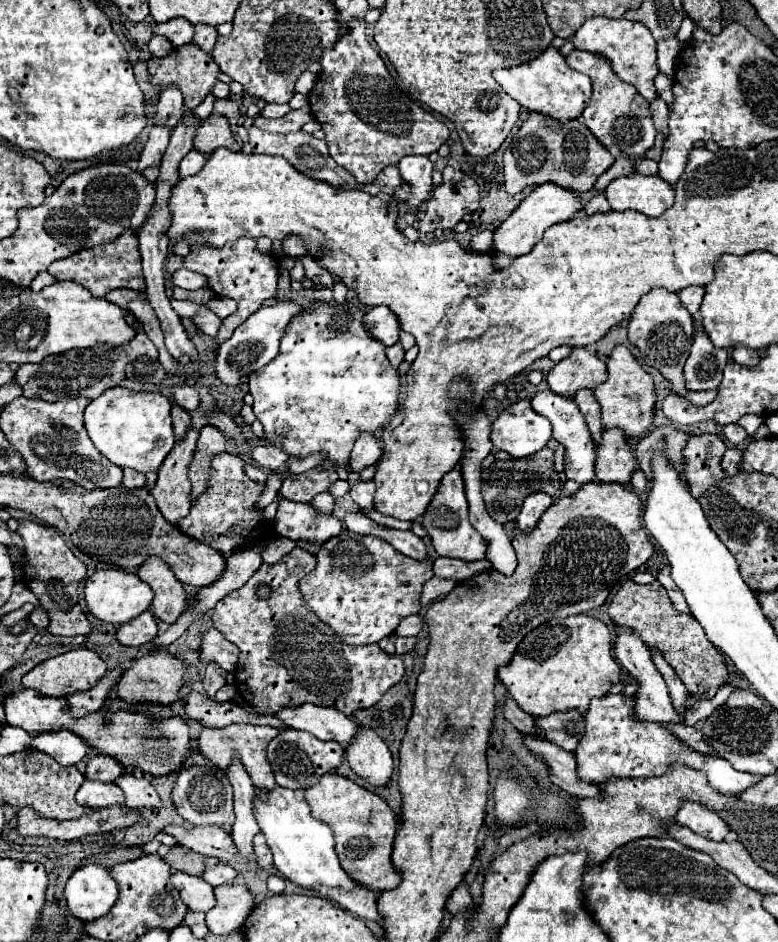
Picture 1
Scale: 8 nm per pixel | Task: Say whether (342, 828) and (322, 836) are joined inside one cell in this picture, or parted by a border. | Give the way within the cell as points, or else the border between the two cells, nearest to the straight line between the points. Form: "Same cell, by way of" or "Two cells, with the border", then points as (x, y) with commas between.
Two cells, with the border (305, 799), (311, 807), (312, 815), (317, 820), (327, 824), (333, 831), (335, 850), (341, 866), (347, 873), (347, 876), (357, 882), (358, 885)

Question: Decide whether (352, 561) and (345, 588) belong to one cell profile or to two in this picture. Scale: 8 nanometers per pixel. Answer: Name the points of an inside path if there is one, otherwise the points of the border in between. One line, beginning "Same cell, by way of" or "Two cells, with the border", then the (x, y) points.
Same cell, by way of (351, 575)

